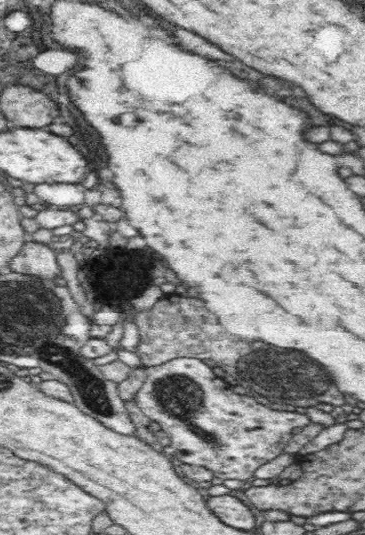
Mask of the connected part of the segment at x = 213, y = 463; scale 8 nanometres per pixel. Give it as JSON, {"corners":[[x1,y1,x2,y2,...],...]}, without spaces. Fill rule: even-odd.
{"corners":[[173,358,159,365,145,367,144,372,145,381,136,393,135,400,143,415,157,421,167,432,171,439,170,446,175,449,173,460,205,467,219,479,239,479,248,485,256,479,255,471,259,467,284,453,293,428,305,427,310,423,307,414,300,414,291,407,287,411,275,411,259,403,259,409,255,409,253,399,247,401,247,394,234,393,226,380,215,376,213,368,197,358]]}

